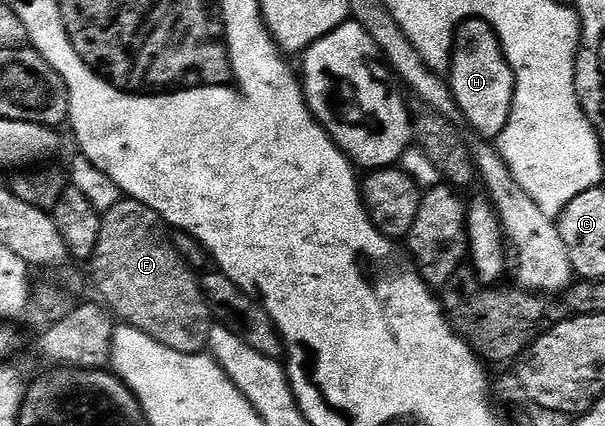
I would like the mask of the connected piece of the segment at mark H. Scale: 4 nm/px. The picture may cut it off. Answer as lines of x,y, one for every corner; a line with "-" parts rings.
469,17
460,22
452,39
452,52
450,52
448,82
456,105
460,109
463,120
478,133
481,140
497,140
509,121
509,113
513,105
513,91
515,81
512,69
504,55
504,50
497,39
496,33
488,23
479,17

